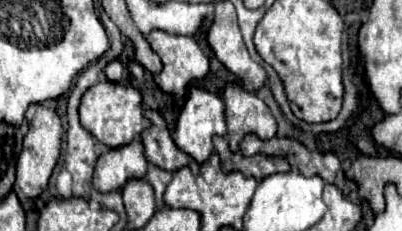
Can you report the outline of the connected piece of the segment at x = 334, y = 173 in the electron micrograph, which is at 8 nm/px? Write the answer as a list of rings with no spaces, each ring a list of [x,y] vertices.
[[[249,134],[239,144],[239,152],[243,156],[253,156],[253,154],[281,156],[291,164],[291,168],[297,168],[305,176],[321,176],[325,182],[335,184],[341,192],[345,192],[345,196],[349,196],[355,188],[345,178],[345,174],[341,170],[341,162],[335,154],[331,154],[331,152],[311,152],[295,140],[287,140],[287,138],[285,140],[281,140],[281,138],[259,140],[257,136]]]

